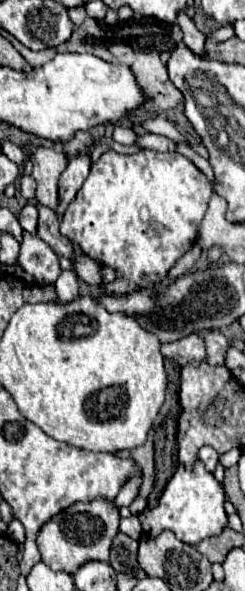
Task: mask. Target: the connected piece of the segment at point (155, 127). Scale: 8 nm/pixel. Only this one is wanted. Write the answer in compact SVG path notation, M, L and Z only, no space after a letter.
M156 115L156 117L152 117L152 119L142 121L142 127L144 127L146 131L150 131L150 133L164 135L164 137L172 139L174 143L186 143L186 139L178 133L178 129L176 129L168 119L164 119L164 117L160 117L160 115Z

